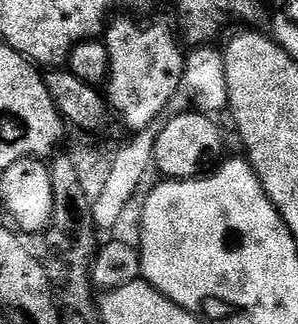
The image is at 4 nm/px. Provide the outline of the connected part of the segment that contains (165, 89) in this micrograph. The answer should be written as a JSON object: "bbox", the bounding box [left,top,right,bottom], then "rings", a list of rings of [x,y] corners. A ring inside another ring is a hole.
{"bbox":[104,20,186,132],"rings":[[[113,20],[109,21],[104,32],[104,43],[110,63],[110,72],[104,81],[104,95],[111,113],[117,119],[119,116],[132,131],[138,132],[141,128],[148,127],[169,106],[170,99],[177,94],[178,88],[180,92],[183,87],[186,62],[184,48],[180,42],[178,45],[173,30],[166,24],[137,24],[134,20]]]}

